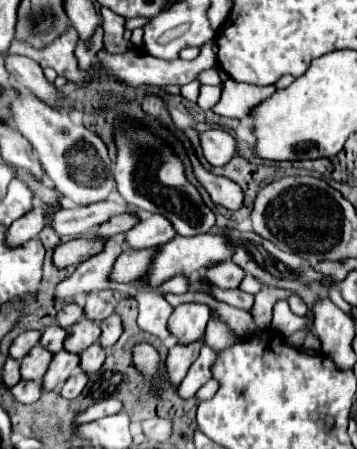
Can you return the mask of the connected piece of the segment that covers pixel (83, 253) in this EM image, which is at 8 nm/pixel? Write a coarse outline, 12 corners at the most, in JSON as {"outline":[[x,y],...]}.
{"outline":[[71,239],[53,251],[53,265],[65,269],[79,265],[95,251],[103,239]]}

